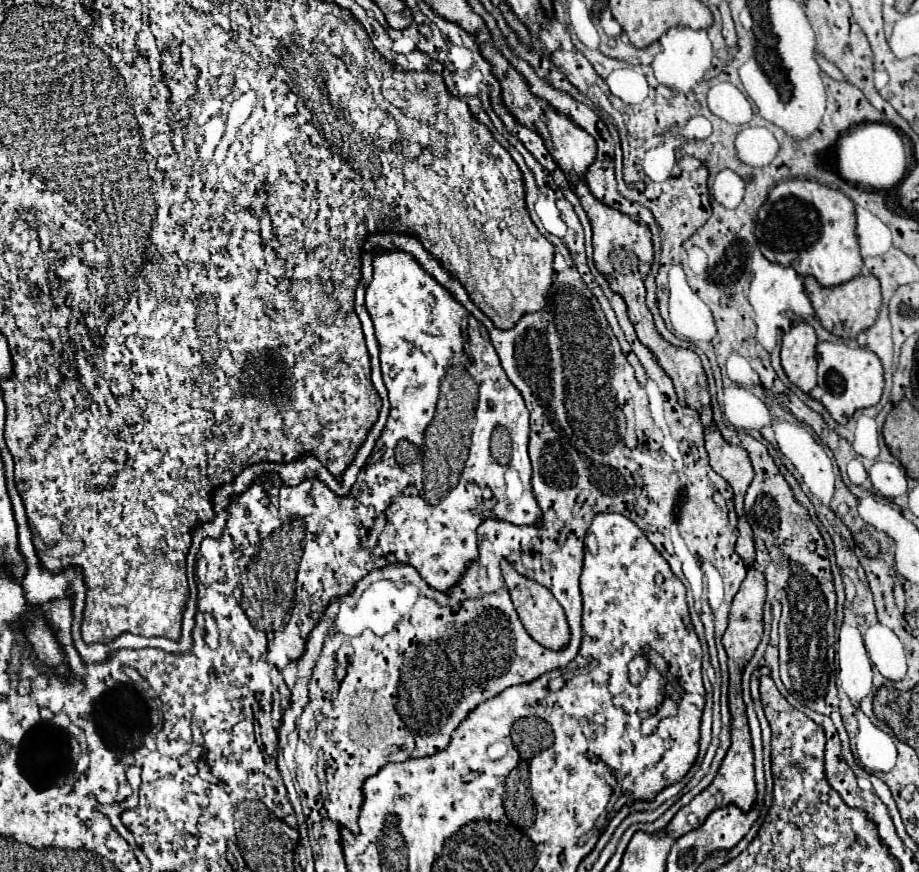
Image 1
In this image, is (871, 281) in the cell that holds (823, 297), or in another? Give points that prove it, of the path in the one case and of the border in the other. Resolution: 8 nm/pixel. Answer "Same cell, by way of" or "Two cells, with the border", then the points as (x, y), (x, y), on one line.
Same cell, by way of (847, 292)

